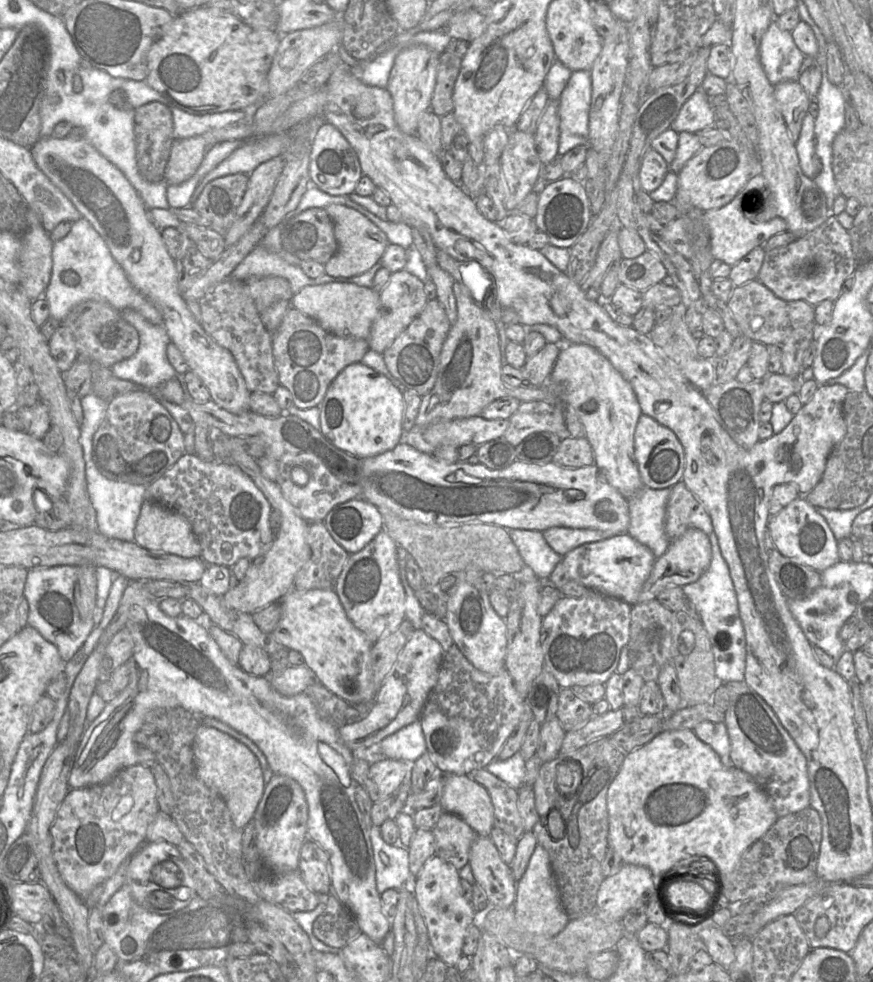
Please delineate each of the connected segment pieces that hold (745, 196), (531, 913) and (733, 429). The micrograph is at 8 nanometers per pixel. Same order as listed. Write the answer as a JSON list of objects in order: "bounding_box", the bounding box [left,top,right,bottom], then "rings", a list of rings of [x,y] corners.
[{"bounding_box":[703,174,787,266],"rings":[[[757,174],[748,179],[728,204],[703,212],[703,223],[710,236],[711,254],[714,259],[733,266],[756,247],[763,246],[770,237],[787,230],[786,222],[780,217],[767,222],[757,221],[756,214],[763,208],[768,192],[765,178],[762,174]]]},{"bounding_box":[513,844,570,938],"rings":[[[540,844],[536,845],[523,876],[517,882],[513,908],[515,919],[522,928],[547,938],[558,935],[570,920],[560,901],[549,854]]]},{"bounding_box":[702,379,765,449],"rings":[[[737,379],[728,382],[715,382],[707,391],[702,392],[712,406],[716,419],[731,438],[744,449],[751,449],[759,441],[759,428],[762,424],[759,413],[765,400],[761,381],[742,383]]]}]

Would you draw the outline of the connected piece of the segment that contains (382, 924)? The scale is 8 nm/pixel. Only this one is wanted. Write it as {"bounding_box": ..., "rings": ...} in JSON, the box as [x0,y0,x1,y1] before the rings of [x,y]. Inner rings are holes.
{"bounding_box":[68,599,391,944],"rings":[[[154,599],[132,607],[126,627],[134,641],[130,682],[116,698],[106,703],[101,714],[93,722],[87,724],[78,742],[76,759],[68,775],[69,788],[103,784],[122,769],[137,765],[138,755],[133,738],[145,723],[146,714],[153,709],[182,707],[200,717],[219,720],[252,740],[265,755],[268,767],[274,774],[290,777],[302,787],[308,806],[307,835],[328,854],[331,894],[335,894],[352,912],[361,932],[375,943],[381,944],[391,930],[391,925],[382,913],[381,897],[377,891],[371,826],[365,820],[355,798],[358,784],[352,780],[352,784],[345,787],[320,755],[320,747],[330,747],[344,758],[349,767],[352,765],[355,757],[352,750],[342,742],[338,727],[319,715],[306,693],[283,696],[271,686],[269,676],[250,675],[239,665],[231,663],[210,636],[203,621],[195,621],[182,614],[169,617],[159,608],[158,600]]]}

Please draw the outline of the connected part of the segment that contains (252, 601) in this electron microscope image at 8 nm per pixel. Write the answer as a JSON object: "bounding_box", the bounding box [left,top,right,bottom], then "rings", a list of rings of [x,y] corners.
{"bounding_box":[223,450,311,614],"rings":[[[232,450],[229,460],[225,461],[235,464],[248,475],[269,501],[272,509],[278,510],[281,515],[281,526],[271,548],[265,554],[252,560],[244,579],[223,595],[223,600],[228,608],[252,614],[269,604],[280,602],[293,588],[296,574],[311,555],[310,547],[306,542],[308,522],[286,499],[276,482],[263,475],[256,459],[243,450]]]}

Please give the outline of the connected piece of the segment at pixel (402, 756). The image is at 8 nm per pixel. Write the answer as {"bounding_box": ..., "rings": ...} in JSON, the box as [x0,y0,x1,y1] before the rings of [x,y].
{"bounding_box":[378,719,427,764],"rings":[[[420,719],[401,728],[378,744],[378,755],[412,764],[427,752]]]}

